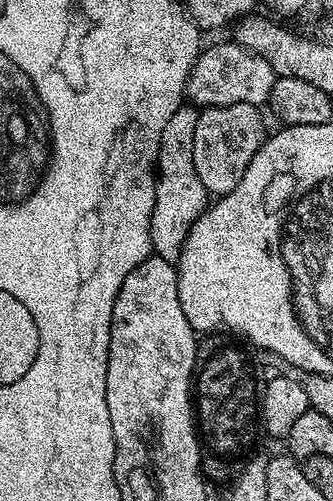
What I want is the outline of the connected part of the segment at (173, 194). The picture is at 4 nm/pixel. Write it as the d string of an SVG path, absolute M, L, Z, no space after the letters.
M184 104L172 112L172 120L160 132L160 148L156 163L156 200L152 208L150 231L152 232L152 251L164 260L177 263L182 257L184 240L192 224L208 205L208 195L200 176L196 176L196 164L192 164L192 140L196 137L196 120L199 111L193 105Z

